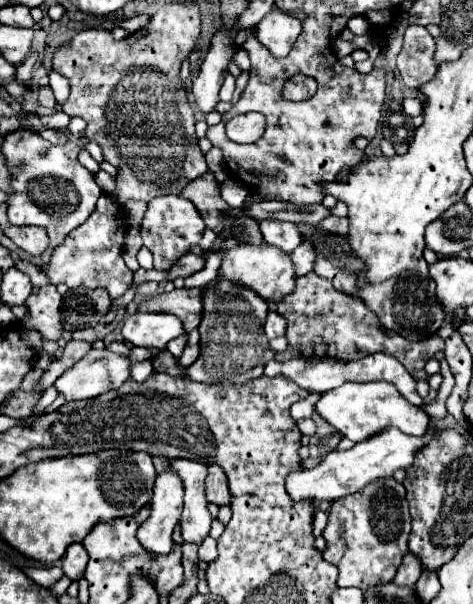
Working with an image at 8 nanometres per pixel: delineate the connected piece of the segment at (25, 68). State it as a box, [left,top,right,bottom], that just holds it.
[16,52,39,88]

